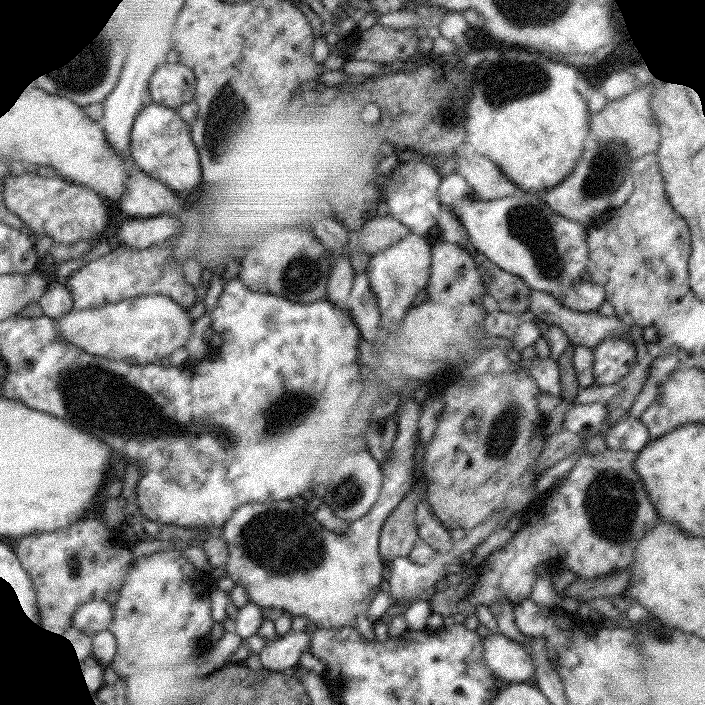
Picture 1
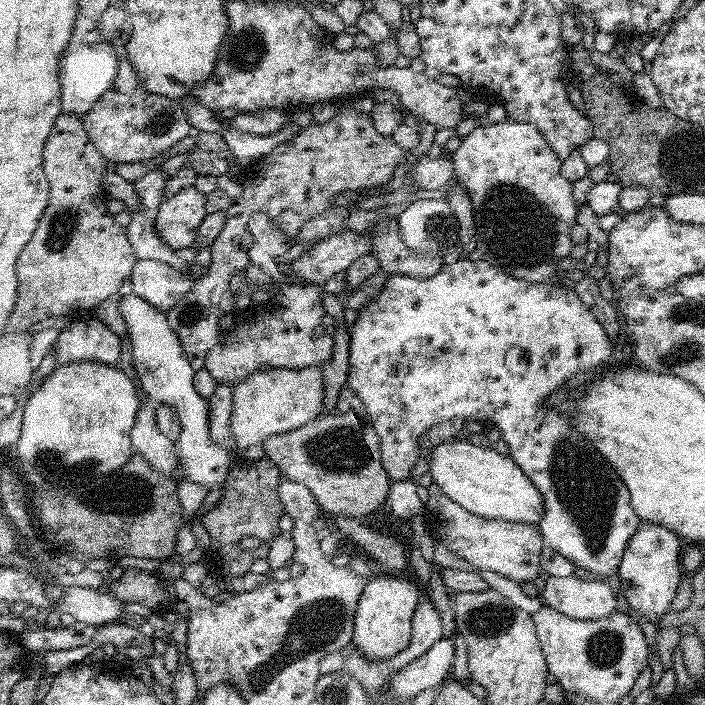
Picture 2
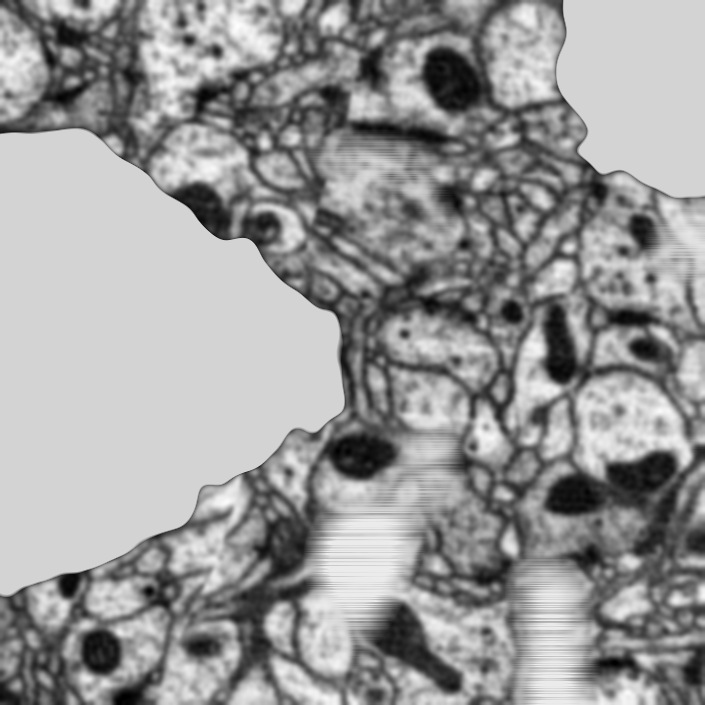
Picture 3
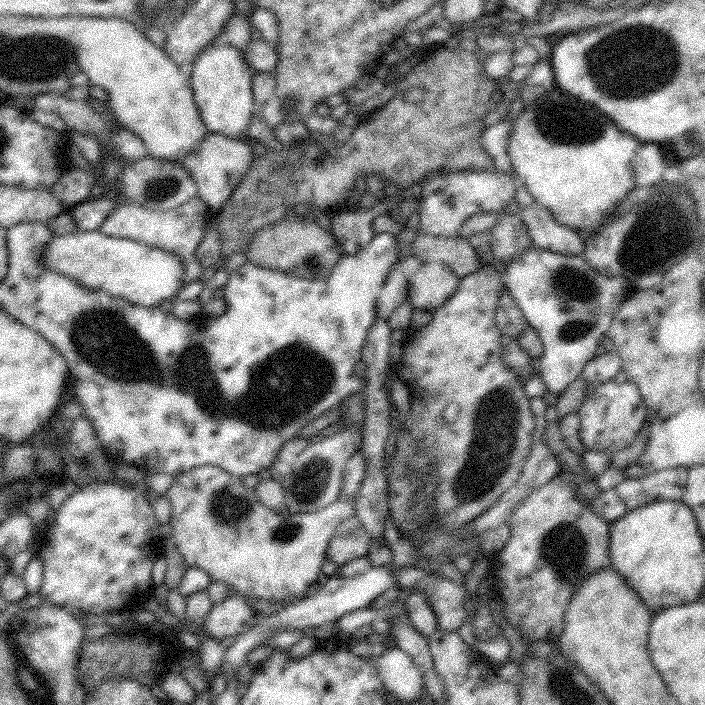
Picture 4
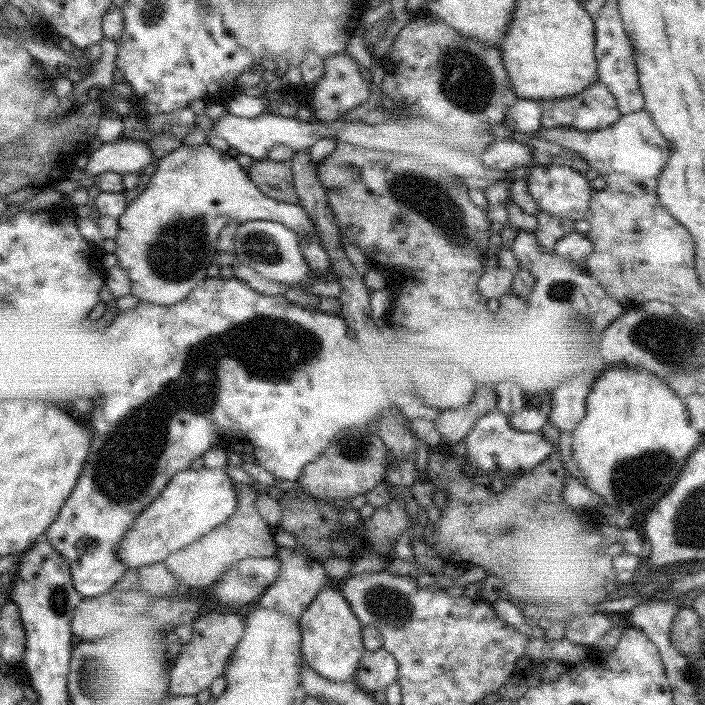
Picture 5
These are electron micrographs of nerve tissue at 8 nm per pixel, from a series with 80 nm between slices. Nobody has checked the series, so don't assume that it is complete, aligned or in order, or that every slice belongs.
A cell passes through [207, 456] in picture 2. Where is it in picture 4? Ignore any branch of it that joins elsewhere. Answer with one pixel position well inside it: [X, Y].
[571, 306]

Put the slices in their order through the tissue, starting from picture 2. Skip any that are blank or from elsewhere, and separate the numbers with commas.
2, 3, 1, 5, 4

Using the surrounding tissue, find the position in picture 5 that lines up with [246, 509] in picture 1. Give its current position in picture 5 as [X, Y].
[171, 295]

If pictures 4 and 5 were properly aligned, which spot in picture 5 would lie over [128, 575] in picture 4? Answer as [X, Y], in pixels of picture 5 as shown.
[59, 233]

